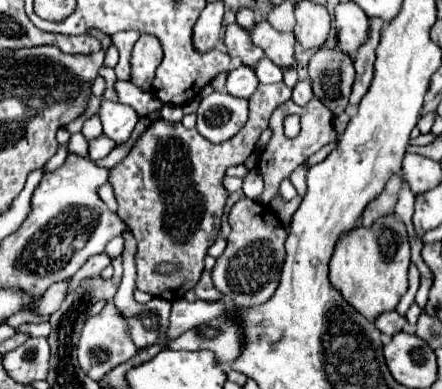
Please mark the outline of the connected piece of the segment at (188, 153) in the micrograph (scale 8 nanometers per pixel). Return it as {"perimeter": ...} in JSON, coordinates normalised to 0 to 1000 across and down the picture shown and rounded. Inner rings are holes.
{"perimeter":[[[643,211],[611,216],[611,221],[584,221],[579,237],[566,247],[566,303],[557,329],[538,339],[538,350],[502,365],[502,370],[475,370],[462,350],[448,350],[448,334],[416,329],[412,314],[344,314],[335,334],[321,344],[321,355],[308,365],[308,375],[294,386],[294,396],[249,437],[249,473],[258,478],[258,499],[267,514],[267,555],[290,576],[290,586],[303,596],[312,643],[308,643],[308,740],[321,751],[335,751],[353,766],[376,771],[403,771],[412,766],[443,725],[452,720],[452,704],[462,694],[462,658],[471,653],[471,638],[484,627],[498,596],[498,560],[507,545],[511,519],[511,488],[502,483],[507,437],[529,422],[548,422],[575,386],[588,344],[606,329],[611,293],[620,278],[656,257],[656,226]],[[385,674],[398,679],[398,694],[385,704],[367,704],[353,694],[353,684]]]}

